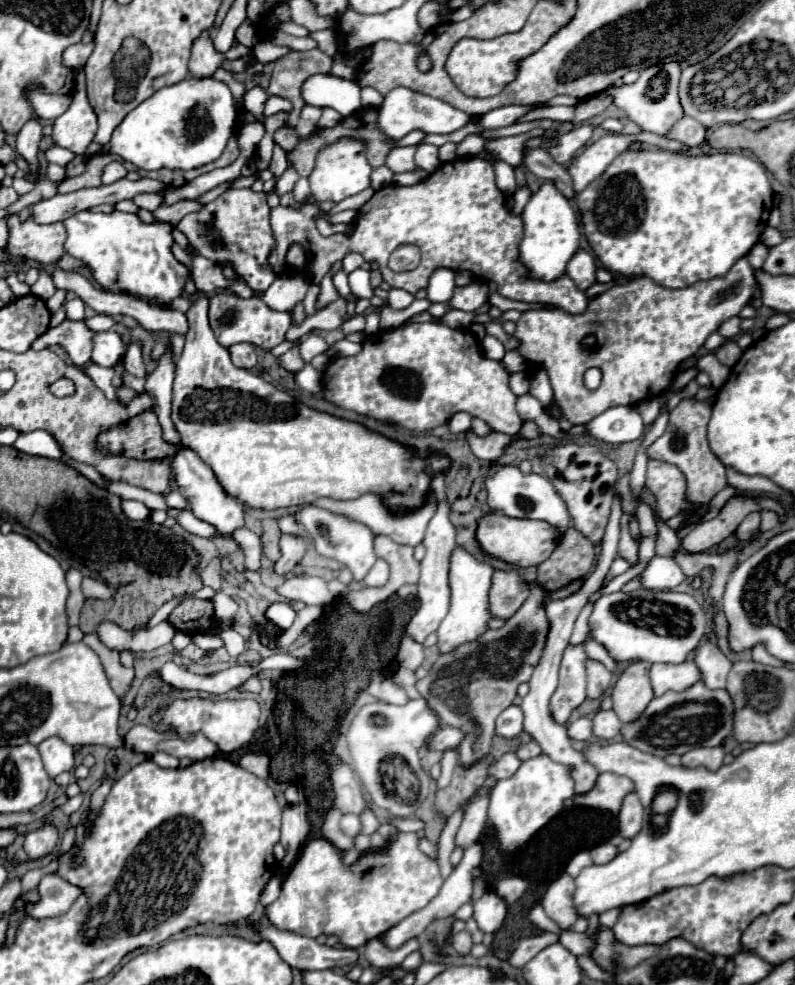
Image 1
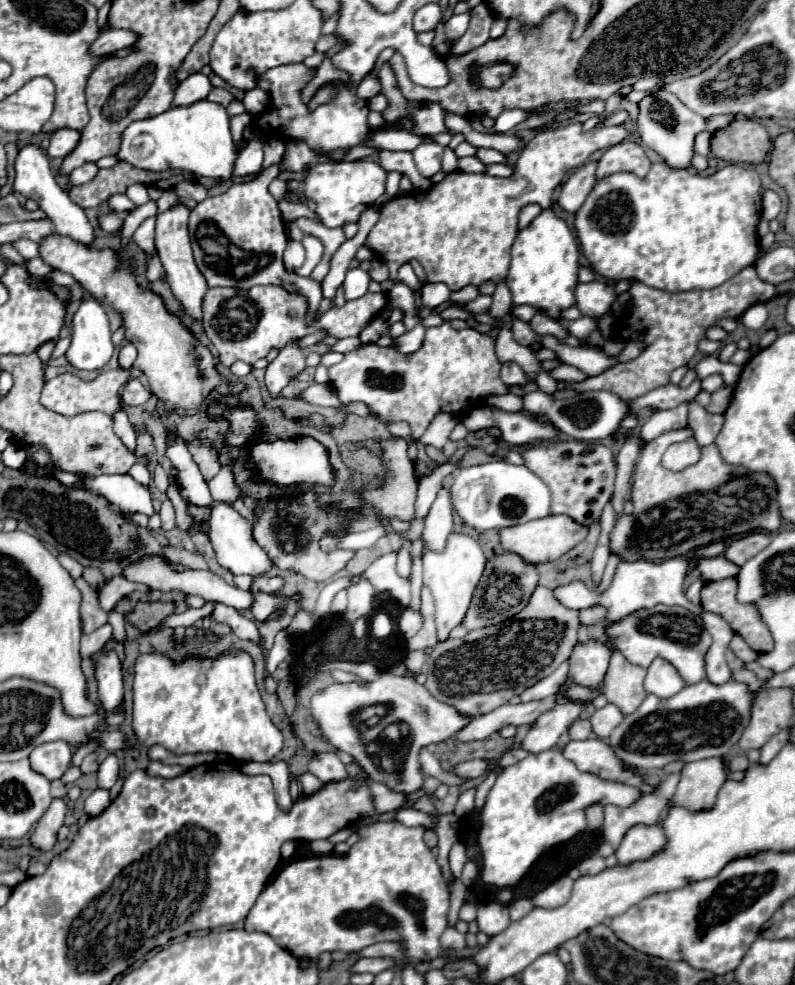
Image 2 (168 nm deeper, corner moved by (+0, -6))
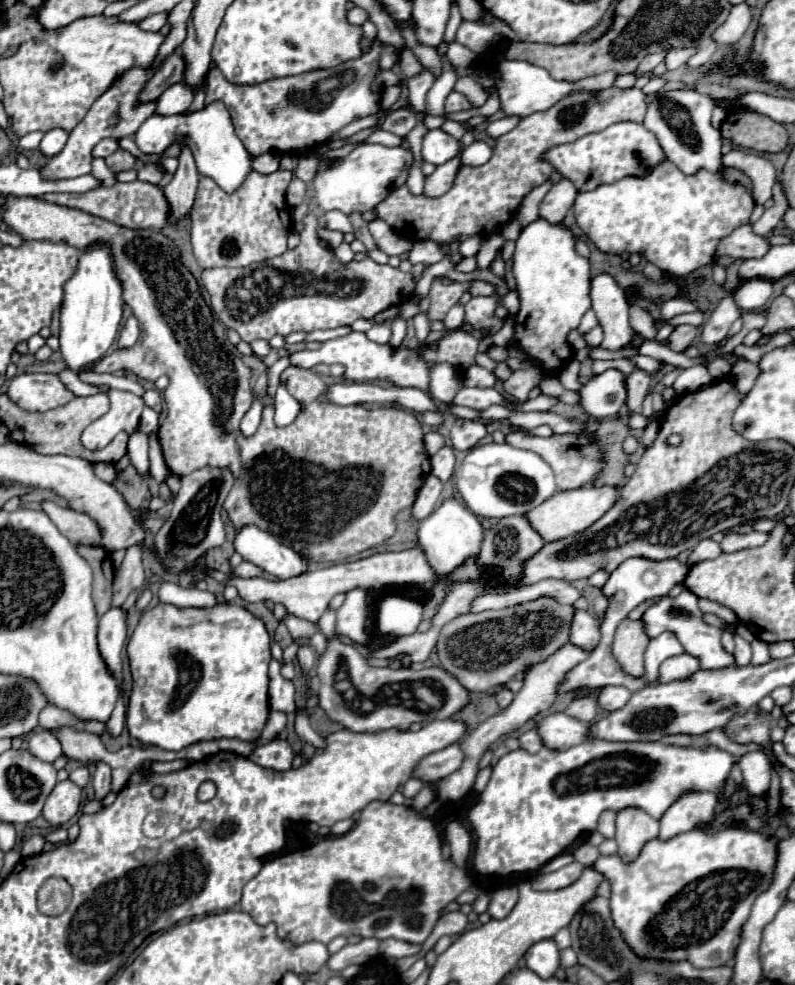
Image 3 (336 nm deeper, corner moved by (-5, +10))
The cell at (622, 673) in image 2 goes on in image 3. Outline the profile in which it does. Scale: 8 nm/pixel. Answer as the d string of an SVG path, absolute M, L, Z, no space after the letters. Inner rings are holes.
M621 620L613 638L613 656L621 664L627 674L643 676L643 654L649 644L649 636L645 636L645 624L641 620Z

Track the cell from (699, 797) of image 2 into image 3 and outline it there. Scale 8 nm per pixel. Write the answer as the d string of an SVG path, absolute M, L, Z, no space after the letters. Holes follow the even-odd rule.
M687 792L683 794L661 818L659 840L671 840L673 836L689 830L697 830L713 818L713 810L719 798L713 792Z

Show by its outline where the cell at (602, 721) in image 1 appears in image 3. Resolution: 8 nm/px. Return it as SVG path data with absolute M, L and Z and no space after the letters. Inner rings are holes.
M605 686L597 696L599 706L605 708L607 712L623 708L629 702L629 698L631 698L631 692L623 686Z

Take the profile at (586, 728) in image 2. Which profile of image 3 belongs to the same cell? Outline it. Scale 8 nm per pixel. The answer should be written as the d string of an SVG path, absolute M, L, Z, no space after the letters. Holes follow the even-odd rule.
M579 698L579 700L573 700L565 708L567 716L577 718L577 720L587 722L587 724L595 720L595 712L597 712L597 700L595 698Z

